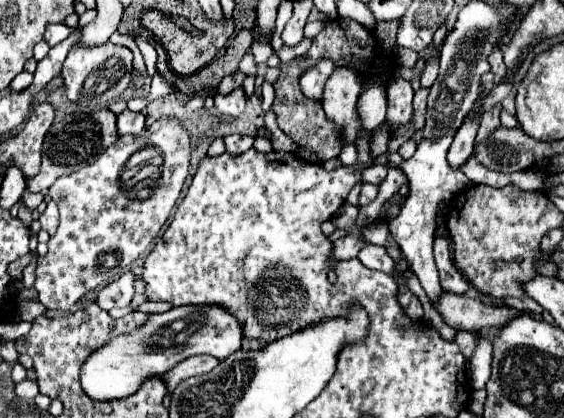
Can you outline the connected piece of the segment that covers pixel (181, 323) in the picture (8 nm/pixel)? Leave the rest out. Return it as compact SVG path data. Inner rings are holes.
M172 307L168 313L150 315L144 325L132 333L124 333L96 349L80 369L84 393L94 401L118 401L138 393L144 381L164 379L164 375L180 361L192 355L214 355L224 361L240 347L240 323L220 307Z

